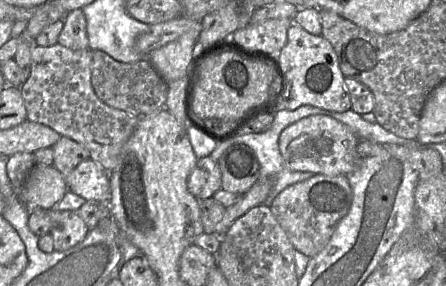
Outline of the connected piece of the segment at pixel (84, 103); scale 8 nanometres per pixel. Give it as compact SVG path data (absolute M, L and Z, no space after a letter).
M60 44L48 47L35 46L31 51L31 73L20 86L20 91L27 110L27 120L46 125L61 136L73 139L83 145L90 154L89 159L99 163L106 171L111 171L117 164L123 144L135 130L139 117L113 108L101 101L91 84L91 49L71 50Z

